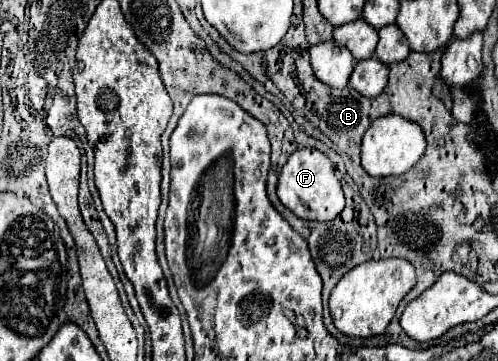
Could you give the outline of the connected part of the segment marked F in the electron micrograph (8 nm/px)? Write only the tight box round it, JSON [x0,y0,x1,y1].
[277,148,345,222]

